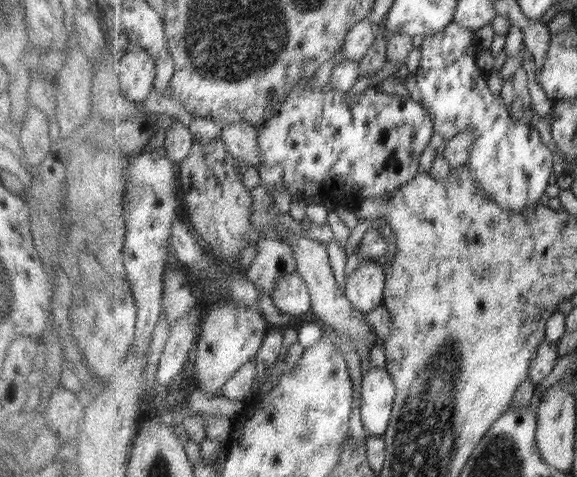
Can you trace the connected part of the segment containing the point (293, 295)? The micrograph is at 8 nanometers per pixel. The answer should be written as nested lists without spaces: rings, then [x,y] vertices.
[[[294,272],[277,282],[277,289],[270,293],[274,304],[282,313],[300,315],[307,313],[312,307],[312,296],[306,281]]]

